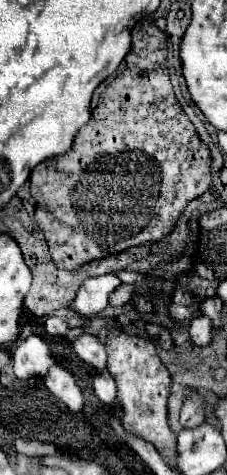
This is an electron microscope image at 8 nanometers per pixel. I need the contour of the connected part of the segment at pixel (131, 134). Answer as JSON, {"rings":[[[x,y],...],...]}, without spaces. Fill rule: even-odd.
{"rings":[[[153,21],[137,23],[133,27],[133,49],[127,55],[127,69],[99,95],[91,123],[77,133],[73,149],[39,163],[31,173],[31,195],[37,207],[55,219],[49,225],[39,225],[53,263],[61,269],[79,269],[87,263],[171,235],[187,203],[211,189],[211,163],[209,147],[199,139],[193,123],[175,99],[167,69],[167,35]]]}

